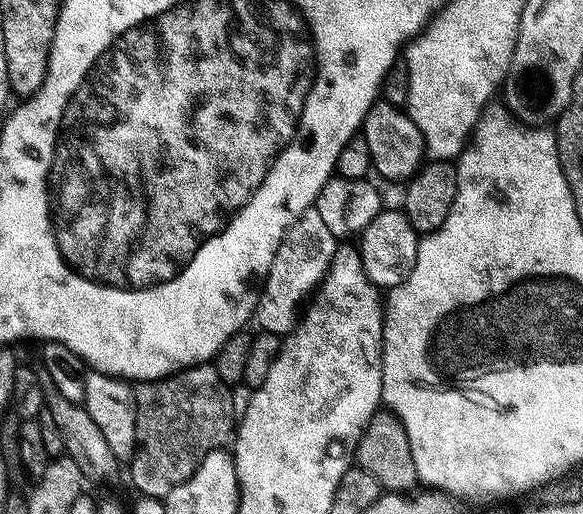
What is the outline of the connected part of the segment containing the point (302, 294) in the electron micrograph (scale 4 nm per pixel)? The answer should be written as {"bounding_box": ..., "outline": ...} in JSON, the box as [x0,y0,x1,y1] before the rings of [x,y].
{"bounding_box":[253,207,337,335],"outline":[[[313,207],[306,209],[294,221],[283,237],[277,255],[271,261],[267,280],[261,286],[259,301],[253,310],[254,320],[259,320],[258,328],[262,332],[287,335],[294,330],[305,302],[323,282],[327,268],[335,258],[336,248],[337,239],[333,231],[329,231],[328,225]]]}

